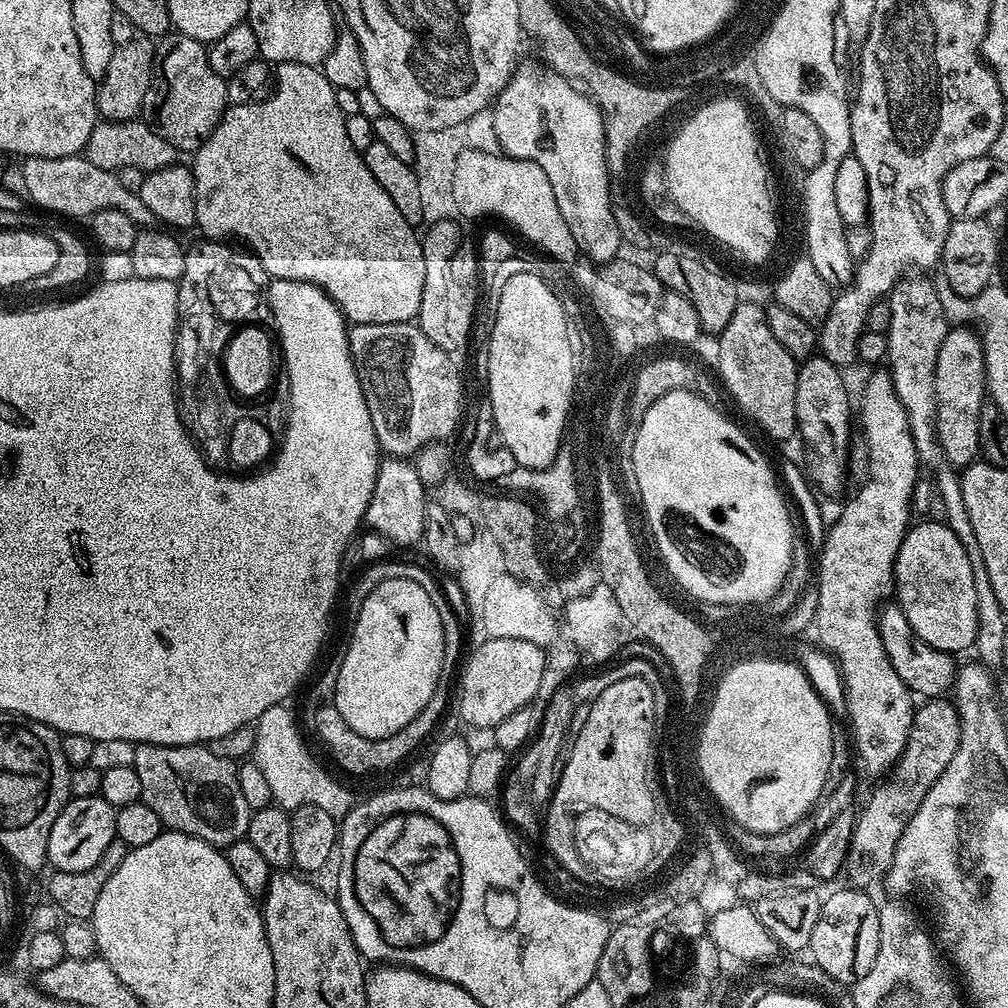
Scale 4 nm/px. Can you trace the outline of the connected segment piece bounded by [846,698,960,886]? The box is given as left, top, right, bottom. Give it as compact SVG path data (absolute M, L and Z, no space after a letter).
M928 698L923 701L924 704L915 709L912 717L912 729L908 731L908 741L902 750L899 760L892 765L890 771L883 777L884 780L868 796L868 805L864 809L859 809L856 817L856 824L853 826L852 846L848 852L846 872L853 876L855 883L860 886L868 886L871 880L876 880L887 873L888 867L892 864L894 850L918 806L922 806L922 798L930 794L930 786L938 782L942 770L950 766L950 758L958 750L960 741L960 715L956 713L956 705L948 698Z

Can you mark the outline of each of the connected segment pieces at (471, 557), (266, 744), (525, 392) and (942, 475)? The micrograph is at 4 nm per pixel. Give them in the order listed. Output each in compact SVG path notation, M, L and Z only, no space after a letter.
M481 531L475 533L461 545L459 552L460 566L457 573L466 606L473 612L474 634L477 641L519 638L539 646L541 642L548 642L552 638L552 624L536 594L526 586L516 584L514 580L510 580L508 572L500 570L499 548L492 540L492 535Z
M287 703L270 706L270 710L263 712L259 720L255 721L254 762L266 777L272 799L279 807L291 810L303 804L322 806L322 810L326 810L339 822L351 810L354 797L308 753L296 729L296 716L288 707Z
M525 273L514 274L503 286L498 302L497 321L489 342L489 368L486 382L486 399L490 405L492 420L496 424L502 442L514 454L517 465L526 468L546 468L553 462L560 448L566 411L566 390L572 385L572 361L566 354L564 319L558 305L550 300L547 289L540 280Z
M915 276L904 277L903 280L900 280L899 283L897 283L895 287L892 288L888 296L888 301L891 306L891 322L886 333L888 338L888 344L887 344L888 355L886 357L886 360L887 360L887 363L890 362L890 366L891 366L891 367L889 366L888 372L889 372L889 375L892 377L892 384L895 386L895 392L898 394L899 400L903 404L903 408L907 412L907 420L910 422L911 436L914 438L915 450L920 458L920 463L927 471L929 469L934 476L934 482L936 484L936 488L940 496L940 502L944 510L944 516L945 516L945 517L943 516L944 522L947 524L948 528L952 529L954 531L954 534L957 535L959 542L961 542L962 544L962 548L966 551L966 556L970 561L970 566L973 566L973 564L976 564L976 556L981 556L982 550L978 546L978 537L974 534L974 526L972 526L970 523L970 514L967 513L966 504L962 499L962 490L961 490L961 484L960 484L961 475L959 474L959 471L955 467L953 467L951 462L949 462L949 459L946 458L945 450L940 444L940 441L938 439L938 434L937 434L937 428L936 428L936 419L939 416L939 400L936 396L937 360L938 360L938 354L941 352L941 348L944 345L945 336L948 333L948 329L950 327L950 321L945 314L944 307L941 304L941 298L937 294L937 290L935 285L933 284L933 281L930 282L924 278L914 278L914 277Z

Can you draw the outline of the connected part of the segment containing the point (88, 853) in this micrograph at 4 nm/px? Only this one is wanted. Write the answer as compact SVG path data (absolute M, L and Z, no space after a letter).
M99 795L90 798L72 798L58 814L50 830L48 864L57 872L90 870L102 858L110 842L116 839L116 809Z

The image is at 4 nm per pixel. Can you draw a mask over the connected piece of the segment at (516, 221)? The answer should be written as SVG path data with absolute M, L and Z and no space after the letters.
M466 149L457 158L453 176L454 197L457 213L464 216L501 216L513 224L541 253L555 260L572 262L577 259L578 249L570 226L558 210L550 178L542 174L542 166L529 160L515 160L513 156L484 153Z

